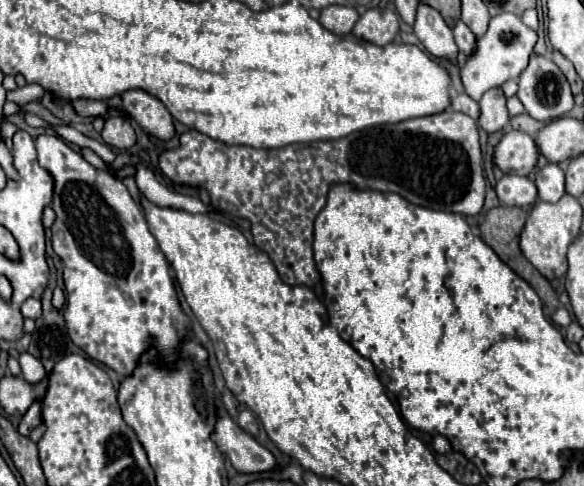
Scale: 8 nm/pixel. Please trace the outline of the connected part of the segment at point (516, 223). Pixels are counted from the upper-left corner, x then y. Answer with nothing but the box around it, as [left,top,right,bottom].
[480,207,558,317]

